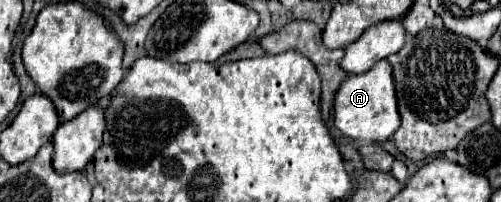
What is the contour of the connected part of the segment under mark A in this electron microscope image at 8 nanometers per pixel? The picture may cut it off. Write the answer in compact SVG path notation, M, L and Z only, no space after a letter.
M388 60L376 62L364 74L350 74L334 94L334 124L336 128L354 138L366 142L384 142L388 140L400 126L400 114L396 104L392 68Z

